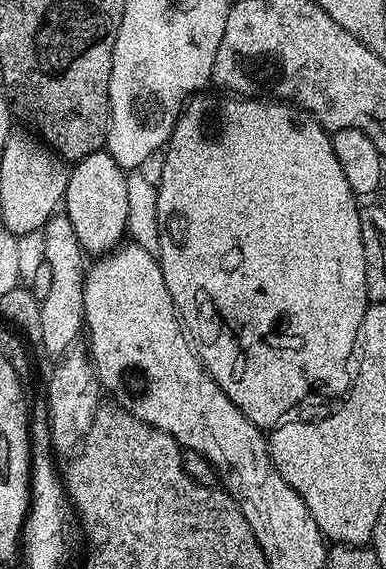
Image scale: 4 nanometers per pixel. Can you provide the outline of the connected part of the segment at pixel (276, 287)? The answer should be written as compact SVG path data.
M194 95L186 103L181 117L175 122L173 133L169 135L169 143L163 149L165 161L161 164L161 180L157 184L159 250L156 255L161 262L163 282L167 282L177 315L181 317L201 364L225 391L227 398L247 414L249 421L262 430L269 430L282 423L286 414L313 388L338 392L342 397L348 393L351 361L359 344L365 311L370 305L360 234L359 200L347 182L347 174L343 174L343 166L339 166L339 158L335 158L330 133L304 108L272 98L225 98L229 100L221 101L205 95Z

